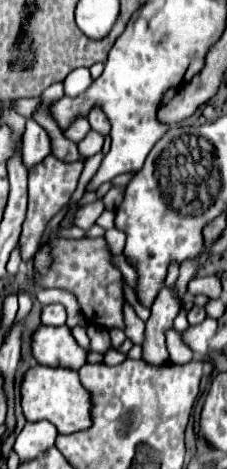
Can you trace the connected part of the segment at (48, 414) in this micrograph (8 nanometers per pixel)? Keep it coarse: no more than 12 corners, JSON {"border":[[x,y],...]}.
{"border":[[29,368],[27,422],[59,434],[91,426],[91,396],[69,368]]}

